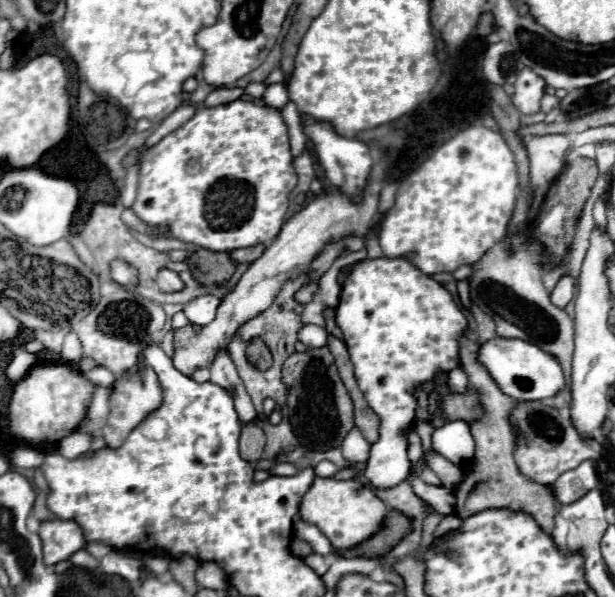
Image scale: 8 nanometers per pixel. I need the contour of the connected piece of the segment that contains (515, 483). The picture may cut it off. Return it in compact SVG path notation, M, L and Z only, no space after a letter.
M462 335L458 339L460 361L462 361L464 369L466 369L466 375L468 375L470 383L476 389L482 391L484 417L482 417L482 421L472 423L472 433L474 433L474 441L476 441L476 453L474 453L472 461L464 467L466 479L458 487L454 487L456 513L460 517L468 517L470 513L476 513L478 509L510 507L510 509L518 509L518 511L526 511L526 513L534 515L538 525L546 533L552 533L552 529L554 529L554 513L558 513L558 507L556 507L558 501L556 501L556 497L554 497L550 487L530 481L528 477L524 477L520 473L518 465L514 463L514 455L512 455L514 429L508 425L508 415L518 405L518 401L512 399L512 397L506 397L498 389L498 385L494 385L494 379L486 373L486 369L482 369L482 365L478 365L478 361L474 361L474 353L478 351L480 343L482 341L474 341L468 335Z

